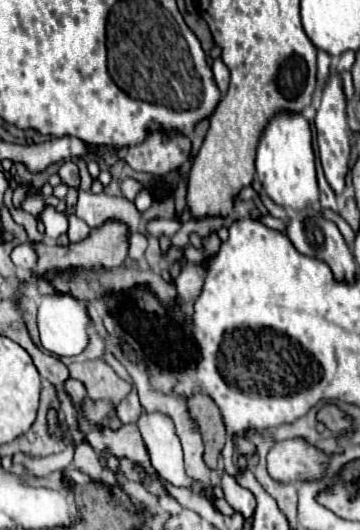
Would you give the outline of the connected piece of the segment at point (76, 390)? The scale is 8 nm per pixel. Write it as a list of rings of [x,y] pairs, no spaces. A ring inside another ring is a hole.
[[[67,378],[67,380],[65,380],[65,390],[67,390],[67,394],[69,394],[75,402],[81,402],[81,400],[85,398],[85,388],[83,388],[83,384],[81,384],[79,380]]]

